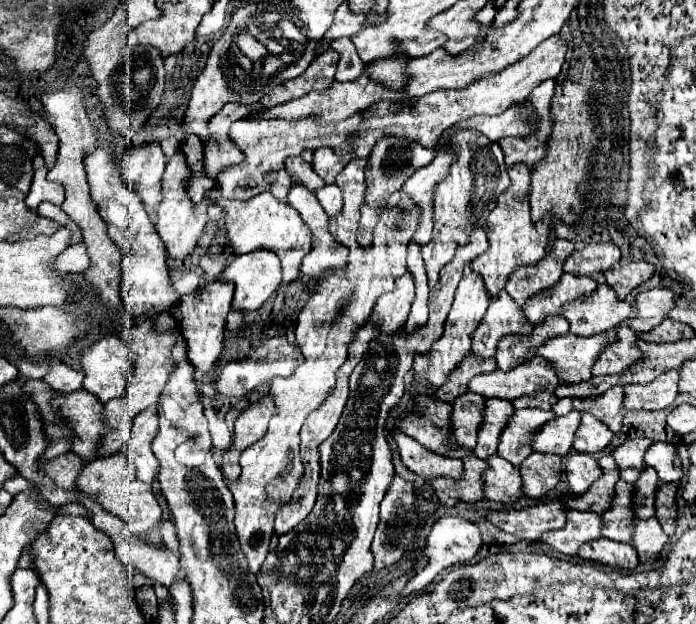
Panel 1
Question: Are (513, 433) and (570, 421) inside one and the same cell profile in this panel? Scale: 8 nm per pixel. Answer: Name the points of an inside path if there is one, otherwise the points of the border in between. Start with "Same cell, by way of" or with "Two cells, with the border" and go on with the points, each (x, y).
Two cells, with the border (534, 451), (532, 442), (535, 433), (538, 433), (539, 429), (542, 428), (542, 426), (546, 424), (547, 421), (553, 420), (556, 417)

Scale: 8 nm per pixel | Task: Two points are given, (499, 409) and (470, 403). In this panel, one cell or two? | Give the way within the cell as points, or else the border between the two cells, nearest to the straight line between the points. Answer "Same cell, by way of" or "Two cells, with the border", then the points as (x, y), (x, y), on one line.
Two cells, with the border (473, 449), (475, 448), (475, 445), (478, 443), (478, 432), (479, 429), (482, 427), (483, 417), (485, 416), (487, 399)

